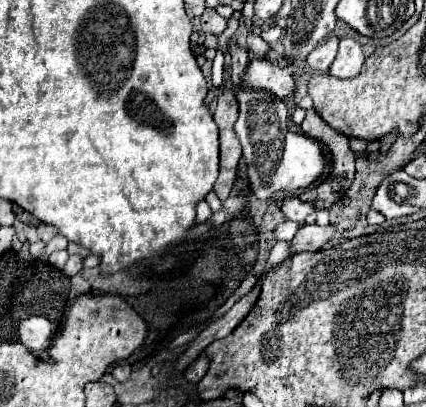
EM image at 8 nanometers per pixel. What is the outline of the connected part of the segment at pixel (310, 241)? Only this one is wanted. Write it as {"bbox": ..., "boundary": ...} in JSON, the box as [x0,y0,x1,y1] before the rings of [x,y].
{"bbox":[289,225,333,257],"boundary":[[[305,225],[297,231],[297,235],[291,239],[291,253],[289,257],[293,257],[295,253],[301,251],[319,251],[323,247],[323,243],[327,243],[333,235],[333,227],[319,227],[319,225]]]}

